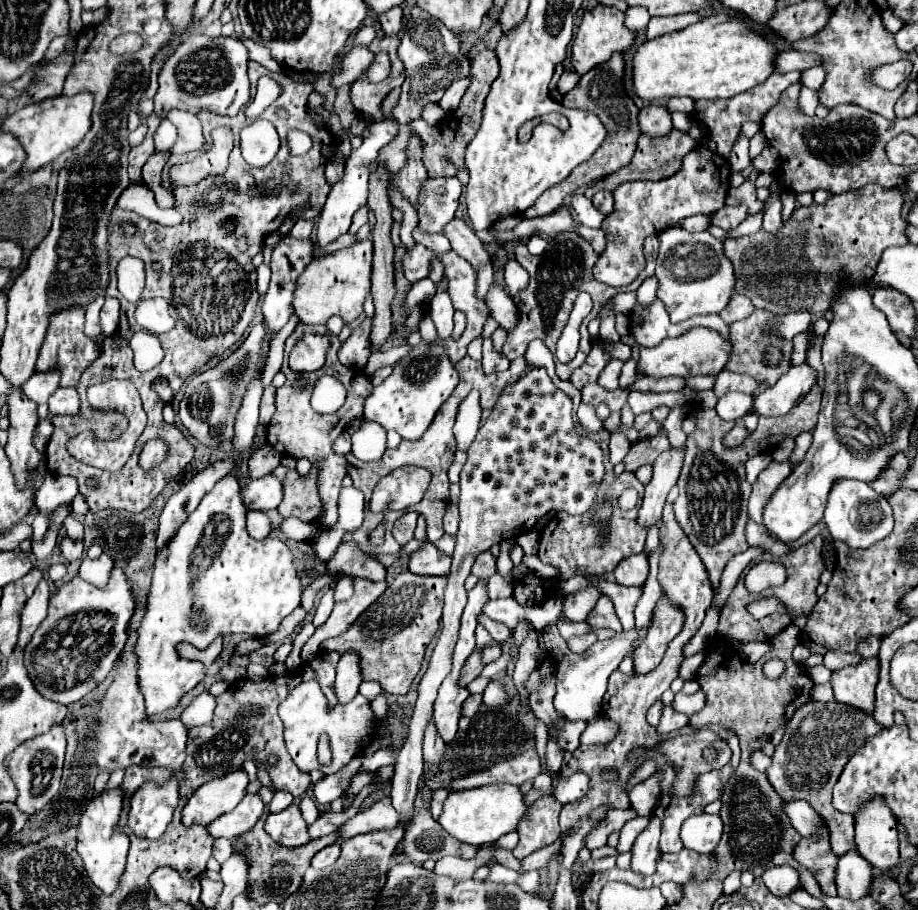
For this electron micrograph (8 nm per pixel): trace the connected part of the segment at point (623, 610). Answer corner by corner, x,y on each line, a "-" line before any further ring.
587,576
601,592
605,592
613,604
615,604
615,610
617,610
617,616
623,624
623,630
631,630
635,626
635,620
633,620
633,610
635,610
635,604
639,600
639,596
643,594
643,588
625,588
625,586
619,586
617,582
607,582
603,578
597,578
597,576

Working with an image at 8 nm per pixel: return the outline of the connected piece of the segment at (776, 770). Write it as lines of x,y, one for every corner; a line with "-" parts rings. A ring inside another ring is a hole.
809,700
789,720
785,736
777,744
771,766
765,772
773,790
783,800
807,800
813,810
817,810
817,814
825,818
831,832
831,846
837,856
855,848
855,818
849,814
841,814
833,808
831,788
841,776
845,762
849,762
849,758
867,742
867,738
879,734
881,730
883,726
877,724
875,718
871,714
865,714
863,710
841,702
823,704

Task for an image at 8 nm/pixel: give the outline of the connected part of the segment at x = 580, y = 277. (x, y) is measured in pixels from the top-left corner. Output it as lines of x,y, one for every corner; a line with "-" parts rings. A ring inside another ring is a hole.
561,232
553,236
553,262
551,262
551,250
545,250
541,256
529,254
525,242
521,240
515,246
515,260
529,272
529,284
519,294
513,296
513,302
517,306
517,326
507,334
507,342
503,346
503,354
513,360
517,356
523,356
527,350
527,344
535,338
543,340
551,352
555,352
555,342
559,340
567,320
569,312
573,308
573,302
579,292
589,292
593,298
593,312
591,320
597,318
601,306
615,296
619,290
605,286
593,278
593,266
597,260
595,250
581,238
577,232

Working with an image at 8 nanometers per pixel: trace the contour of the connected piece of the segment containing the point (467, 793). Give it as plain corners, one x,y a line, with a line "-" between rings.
487,784
473,790
461,790
461,792
449,792
443,814
439,818
439,824
459,842
467,842
473,846
483,846
499,840
503,834
513,832
521,818
527,814
527,806
523,802
523,792
519,786
513,784

